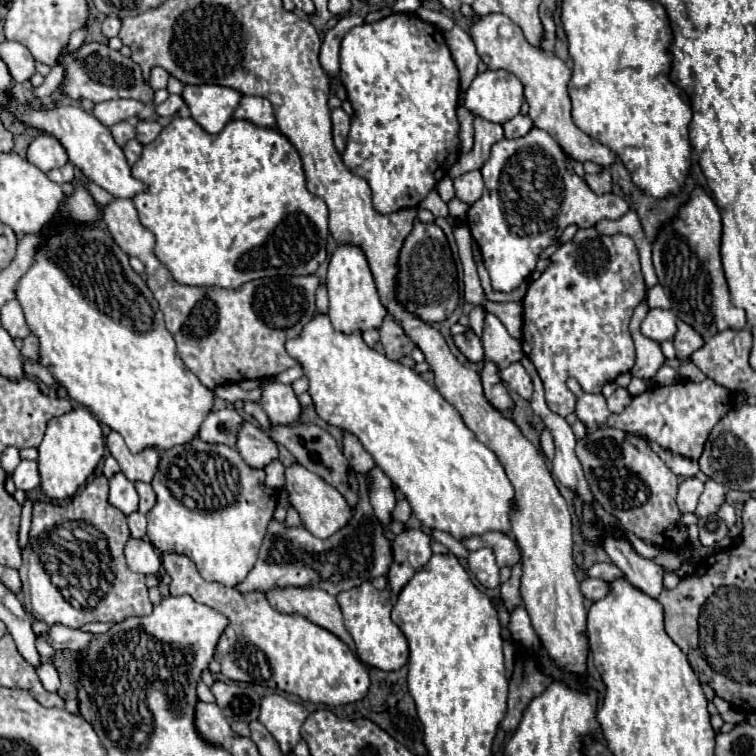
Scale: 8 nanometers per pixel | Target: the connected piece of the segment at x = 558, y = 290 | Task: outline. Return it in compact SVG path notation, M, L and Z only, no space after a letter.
M579 229L575 233L575 237L561 245L553 255L551 255L551 263L549 267L545 269L545 273L533 281L527 289L527 295L523 299L523 337L521 337L521 343L523 343L523 351L525 355L533 361L543 385L545 385L545 397L547 397L547 403L549 403L549 409L561 417L569 415L575 411L575 403L577 403L577 397L569 391L567 387L567 379L573 377L579 381L583 393L601 393L603 385L615 381L621 373L627 373L633 363L635 363L635 345L633 345L633 339L631 339L631 333L629 333L629 321L631 321L631 315L633 315L633 309L637 307L637 303L641 303L641 299L645 297L645 283L643 283L643 275L641 275L641 265L639 265L639 253L637 253L637 247L633 243L631 237L627 235L611 235L611 237L605 237L601 233L597 233L597 229Z

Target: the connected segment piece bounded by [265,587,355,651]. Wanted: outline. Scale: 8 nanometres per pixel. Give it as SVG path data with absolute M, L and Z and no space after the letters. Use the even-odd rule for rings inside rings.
M273 587L271 591L265 591L265 597L273 609L281 613L299 613L307 617L315 625L335 633L355 651L353 639L349 639L349 633L343 625L341 609L335 597L327 591L315 587Z

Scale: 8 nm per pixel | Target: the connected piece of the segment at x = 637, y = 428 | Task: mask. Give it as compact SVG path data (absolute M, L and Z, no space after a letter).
M705 379L703 383L679 381L675 385L665 387L653 385L645 393L633 397L633 401L629 403L629 407L625 407L623 413L611 415L607 419L607 425L621 429L625 433L643 435L651 441L657 441L663 449L669 449L673 453L697 461L709 437L709 431L733 407L731 399L733 399L731 391L713 383L711 379Z

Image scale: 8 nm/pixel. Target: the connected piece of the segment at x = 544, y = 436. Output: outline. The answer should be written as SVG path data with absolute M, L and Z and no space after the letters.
M549 431L541 433L541 449L547 455L547 459L553 459L553 455L555 455L555 443L553 443L553 435Z

